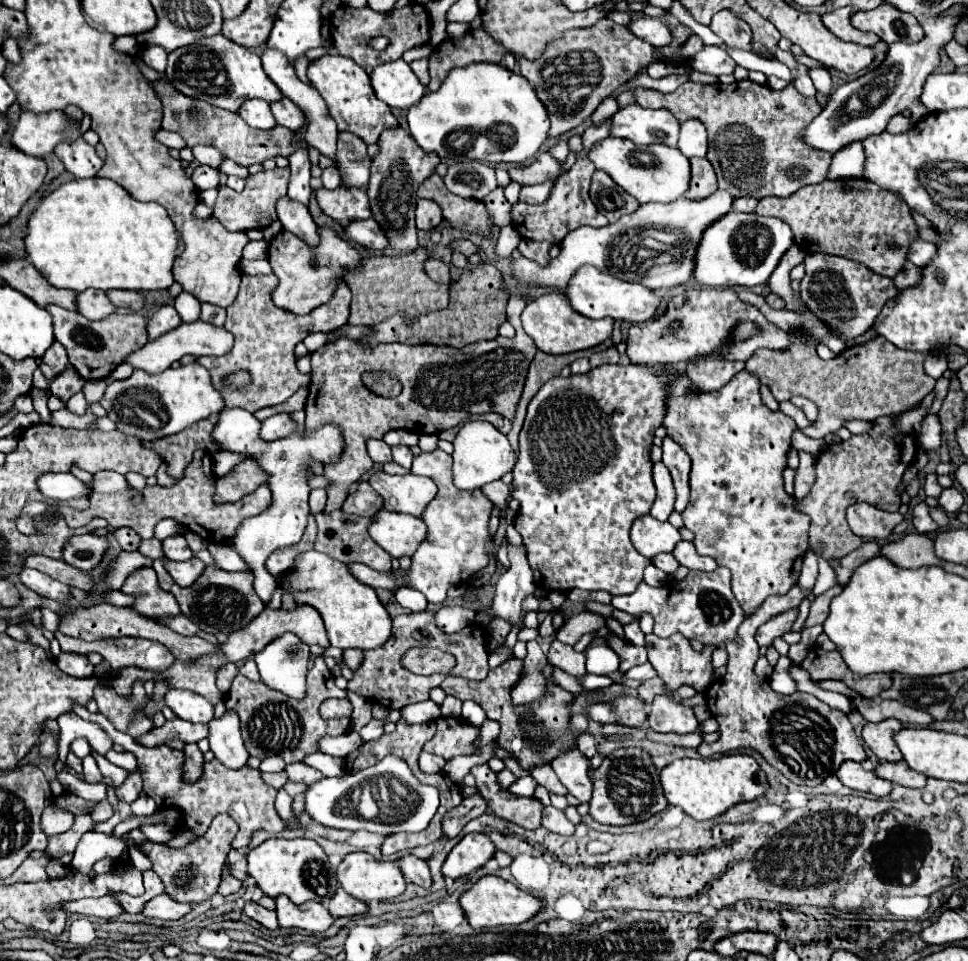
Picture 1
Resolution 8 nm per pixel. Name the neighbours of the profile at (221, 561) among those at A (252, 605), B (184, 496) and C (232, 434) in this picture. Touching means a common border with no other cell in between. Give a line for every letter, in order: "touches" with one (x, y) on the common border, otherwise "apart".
A: touches (232, 571)
B: touches (217, 542)
C: touches (239, 555)

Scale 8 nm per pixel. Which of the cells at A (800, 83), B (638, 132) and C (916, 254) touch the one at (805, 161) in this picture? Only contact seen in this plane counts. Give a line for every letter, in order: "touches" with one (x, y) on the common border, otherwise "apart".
A: touches (799, 92)
B: touches (654, 108)
C: apart

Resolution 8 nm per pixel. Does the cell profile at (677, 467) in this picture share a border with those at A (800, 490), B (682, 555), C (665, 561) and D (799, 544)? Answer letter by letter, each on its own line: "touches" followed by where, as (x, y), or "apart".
A: apart
B: apart
C: apart
D: touches (689, 472)

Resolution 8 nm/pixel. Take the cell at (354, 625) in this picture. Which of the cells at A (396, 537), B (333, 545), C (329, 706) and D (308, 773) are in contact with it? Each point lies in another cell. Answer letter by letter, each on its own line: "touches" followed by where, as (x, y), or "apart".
A: apart
B: touches (330, 557)
C: apart
D: apart

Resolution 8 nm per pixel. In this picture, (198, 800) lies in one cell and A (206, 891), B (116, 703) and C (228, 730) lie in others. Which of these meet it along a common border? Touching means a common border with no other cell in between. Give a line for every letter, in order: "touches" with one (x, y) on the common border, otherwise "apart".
A: touches (234, 822)
B: touches (115, 727)
C: touches (228, 767)

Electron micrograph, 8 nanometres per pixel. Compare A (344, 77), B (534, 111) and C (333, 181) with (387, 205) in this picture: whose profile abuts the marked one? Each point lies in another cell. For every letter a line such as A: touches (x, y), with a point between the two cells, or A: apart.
A: touches (385, 129)
B: touches (421, 147)
C: apart

